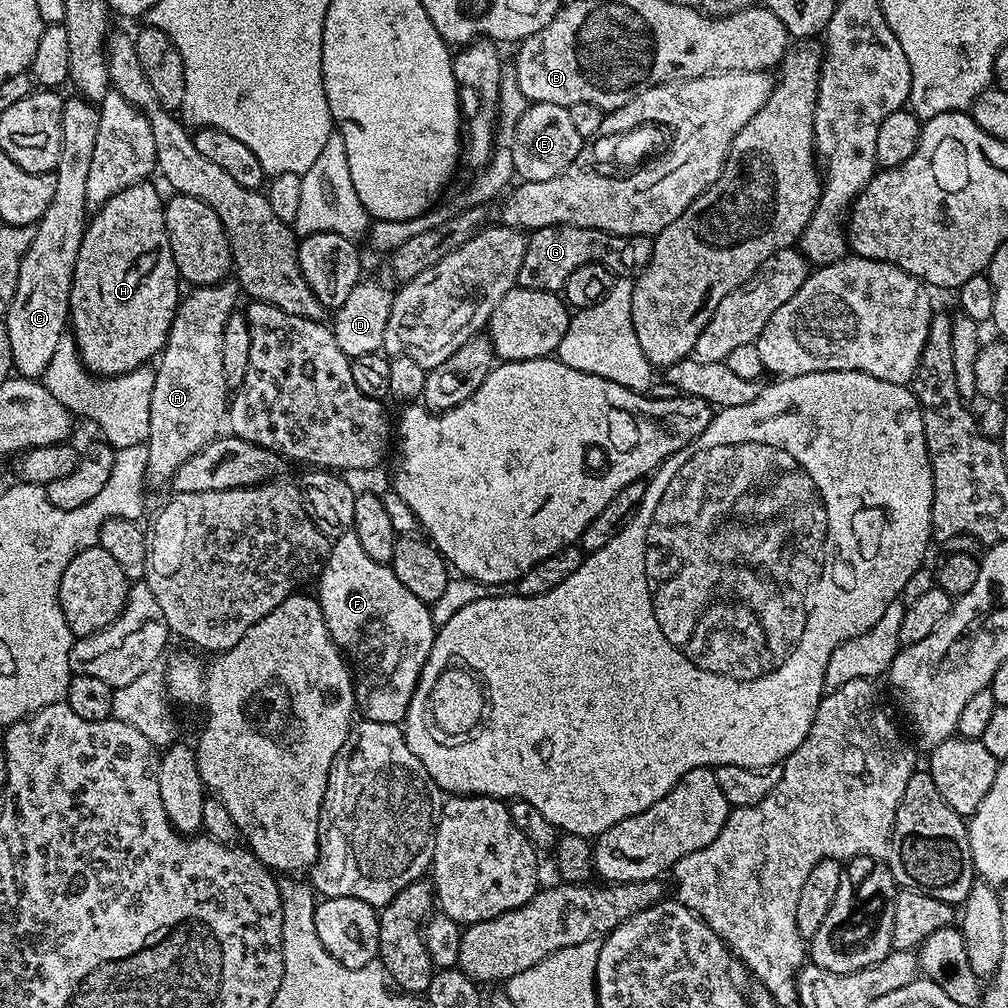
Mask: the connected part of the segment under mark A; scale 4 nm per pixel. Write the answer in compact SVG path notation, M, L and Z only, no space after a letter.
M228 278L218 284L202 284L191 289L192 292L181 299L180 305L172 319L168 337L164 343L164 351L158 357L154 371L154 394L150 394L150 434L146 441L145 481L156 488L169 483L175 471L188 458L198 454L207 444L218 436L222 421L229 410L230 389L226 386L226 377L222 370L222 333L226 330L226 322L237 311L236 299L242 293L235 279Z

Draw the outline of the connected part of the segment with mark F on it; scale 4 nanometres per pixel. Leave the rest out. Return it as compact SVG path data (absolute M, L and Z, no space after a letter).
M353 531L331 541L328 559L318 573L319 580L318 599L328 637L334 641L350 665L356 686L356 707L359 715L370 722L403 725L410 698L422 674L422 666L426 666L426 658L430 658L430 650L434 646L438 625L432 620L431 607L414 598L414 594L410 594L410 590L406 590L406 586L398 582L389 565L374 562L374 558L370 558L370 554L362 550L362 542L358 542Z

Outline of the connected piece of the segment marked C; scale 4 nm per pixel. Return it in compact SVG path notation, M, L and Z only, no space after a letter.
M83 98L65 99L62 110L62 146L54 169L56 189L46 214L35 225L28 252L18 270L18 286L8 307L6 323L10 334L10 351L14 354L15 375L25 380L43 377L54 346L66 334L69 323L68 303L74 278L74 266L86 221L90 216L90 202L86 198L86 178L90 178L90 162L94 162L94 142L98 142L99 107Z

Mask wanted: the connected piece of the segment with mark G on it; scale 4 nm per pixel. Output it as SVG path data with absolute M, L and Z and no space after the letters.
M559 224L535 229L528 236L522 270L518 270L517 285L530 290L559 293L566 286L566 278L583 264L604 264L617 278L635 278L650 262L653 237L619 236L582 226Z

